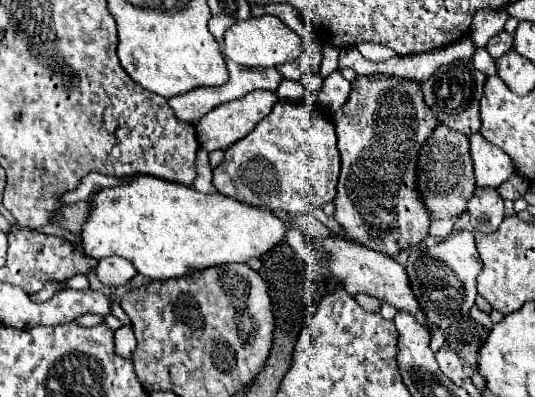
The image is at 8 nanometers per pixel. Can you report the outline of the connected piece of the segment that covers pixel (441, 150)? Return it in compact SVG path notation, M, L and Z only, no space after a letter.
M437 124L431 132L431 138L419 150L417 162L417 190L431 214L431 220L453 218L461 216L467 210L467 200L475 190L475 176L473 176L473 162L469 154L469 140L465 134L449 130L445 124Z

